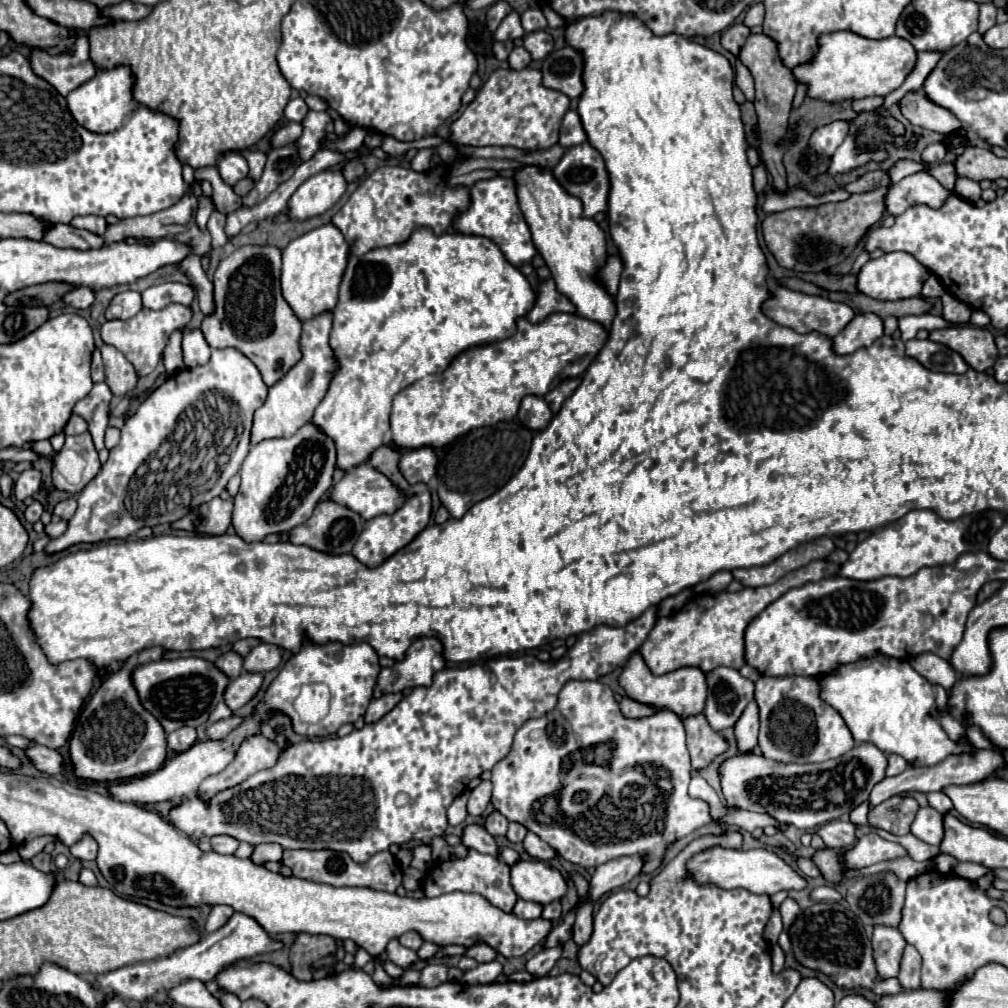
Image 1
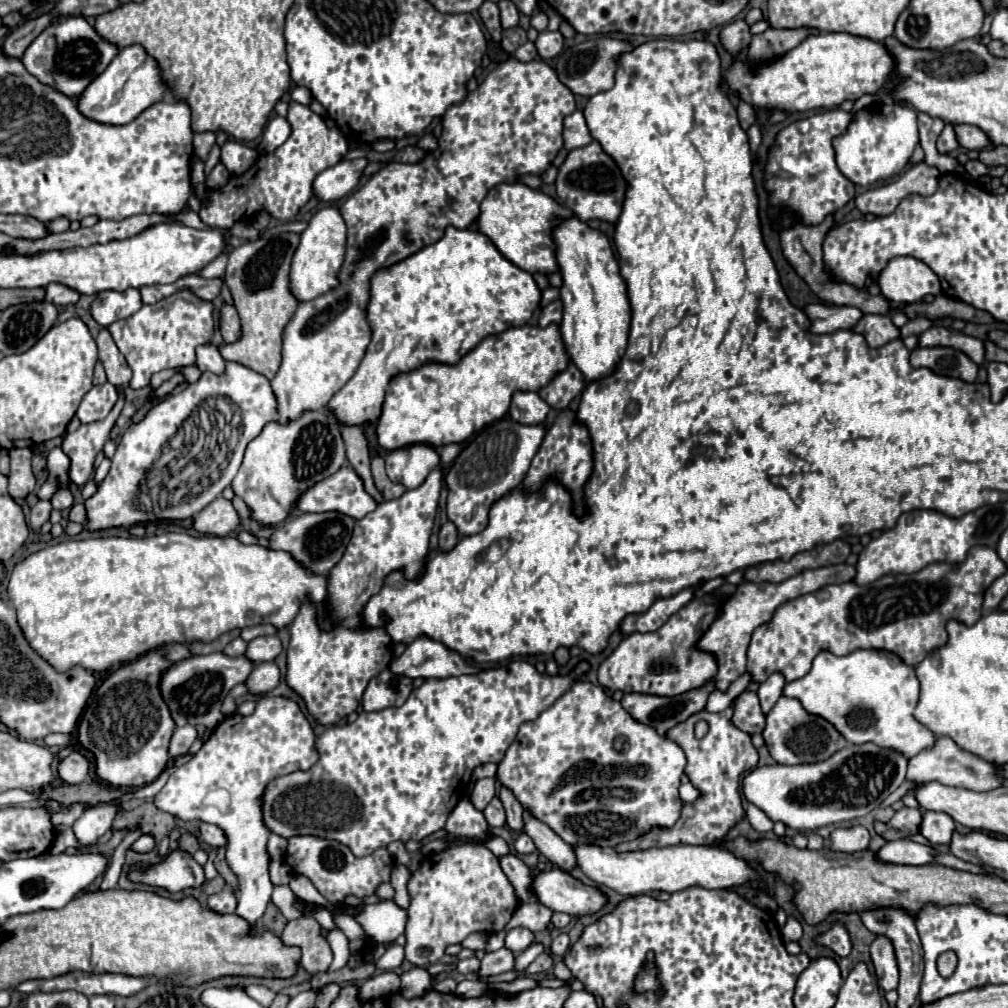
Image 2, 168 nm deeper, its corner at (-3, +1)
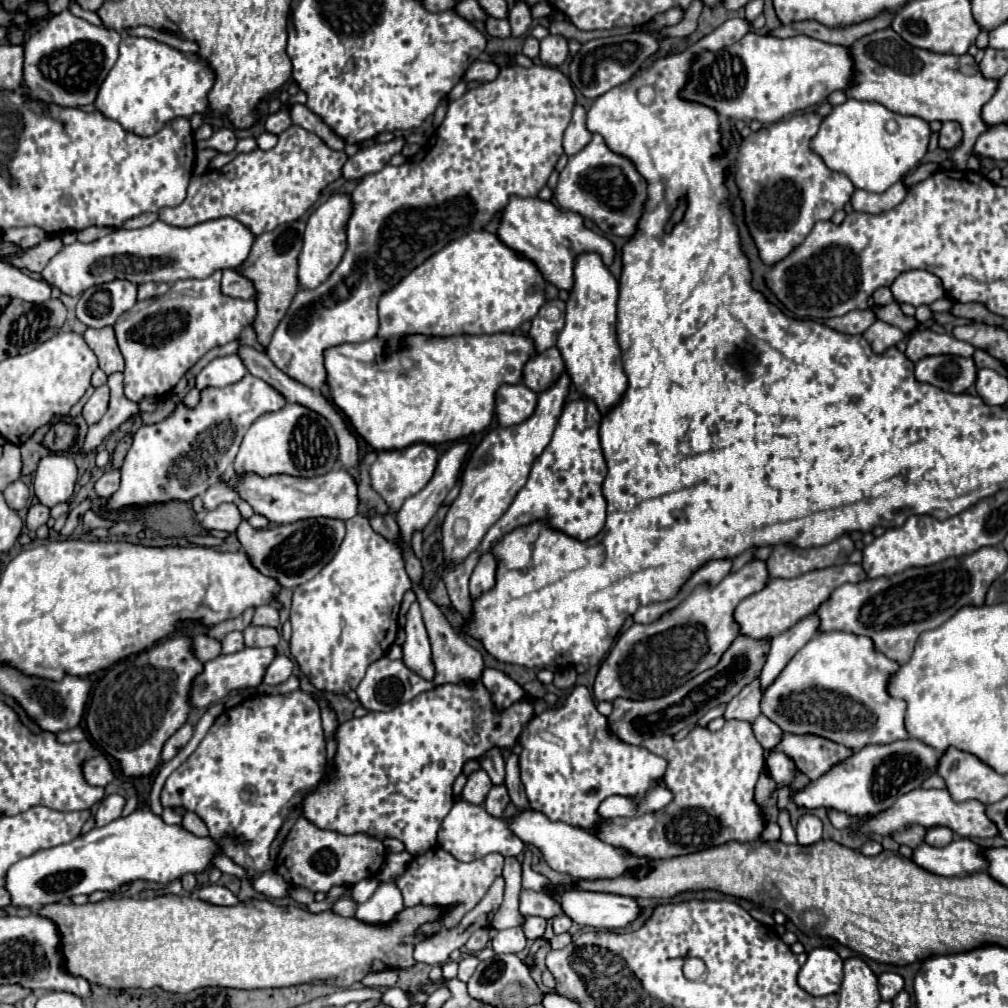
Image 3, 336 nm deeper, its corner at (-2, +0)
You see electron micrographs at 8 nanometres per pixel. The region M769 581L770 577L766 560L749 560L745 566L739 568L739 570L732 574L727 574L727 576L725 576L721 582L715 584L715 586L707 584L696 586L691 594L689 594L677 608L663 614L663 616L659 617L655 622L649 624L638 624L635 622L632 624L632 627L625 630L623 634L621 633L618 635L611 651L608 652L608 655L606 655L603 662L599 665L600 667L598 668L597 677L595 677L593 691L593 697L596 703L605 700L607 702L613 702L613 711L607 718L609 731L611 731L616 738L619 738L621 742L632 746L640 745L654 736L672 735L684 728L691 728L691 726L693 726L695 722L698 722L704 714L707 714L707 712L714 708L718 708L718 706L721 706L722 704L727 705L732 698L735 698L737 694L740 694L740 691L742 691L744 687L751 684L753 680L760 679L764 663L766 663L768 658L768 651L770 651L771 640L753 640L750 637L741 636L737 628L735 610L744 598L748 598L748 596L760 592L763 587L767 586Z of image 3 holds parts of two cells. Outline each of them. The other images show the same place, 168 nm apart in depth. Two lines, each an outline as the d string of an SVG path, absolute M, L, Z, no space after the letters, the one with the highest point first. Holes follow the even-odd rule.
M752 559L736 572L727 574L715 586L696 586L677 608L663 614L655 622L632 624L618 635L611 651L599 665L594 683L594 701L659 698L713 668L731 643L741 636L735 618L736 607L744 598L760 592L769 581L766 560Z
M746 636L737 637L717 665L691 678L670 694L648 700L626 698L613 700L613 711L607 718L609 731L621 742L636 746L654 736L672 735L684 728L691 728L704 714L722 704L727 705L744 687L753 680L760 679L770 646L769 639L753 640Z

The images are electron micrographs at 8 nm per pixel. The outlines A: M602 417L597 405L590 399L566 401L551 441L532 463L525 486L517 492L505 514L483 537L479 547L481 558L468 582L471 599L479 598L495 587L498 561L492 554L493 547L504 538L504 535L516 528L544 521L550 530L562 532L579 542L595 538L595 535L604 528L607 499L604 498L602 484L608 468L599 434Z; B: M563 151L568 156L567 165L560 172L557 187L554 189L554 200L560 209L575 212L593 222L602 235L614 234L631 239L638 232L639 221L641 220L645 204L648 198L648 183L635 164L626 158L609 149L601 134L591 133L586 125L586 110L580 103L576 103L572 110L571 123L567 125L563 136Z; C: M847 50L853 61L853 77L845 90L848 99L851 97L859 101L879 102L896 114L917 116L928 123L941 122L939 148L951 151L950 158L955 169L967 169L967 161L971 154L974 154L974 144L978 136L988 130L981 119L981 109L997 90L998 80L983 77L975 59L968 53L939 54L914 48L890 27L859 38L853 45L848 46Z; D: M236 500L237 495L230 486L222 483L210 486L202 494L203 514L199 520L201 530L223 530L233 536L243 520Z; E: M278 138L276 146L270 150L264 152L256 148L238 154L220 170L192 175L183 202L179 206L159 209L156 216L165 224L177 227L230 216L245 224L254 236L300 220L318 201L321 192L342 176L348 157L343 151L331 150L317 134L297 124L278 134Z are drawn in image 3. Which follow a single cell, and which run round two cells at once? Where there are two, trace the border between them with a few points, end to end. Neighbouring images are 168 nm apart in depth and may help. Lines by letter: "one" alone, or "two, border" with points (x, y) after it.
A: one
B: two, border (592, 133), (590, 140), (581, 149), (568, 157)
C: two, border (942, 123), (947, 120), (956, 121), (962, 131), (960, 142), (952, 151)
D: two, border (235, 502), (233, 500), (224, 501), (203, 514)
E: one

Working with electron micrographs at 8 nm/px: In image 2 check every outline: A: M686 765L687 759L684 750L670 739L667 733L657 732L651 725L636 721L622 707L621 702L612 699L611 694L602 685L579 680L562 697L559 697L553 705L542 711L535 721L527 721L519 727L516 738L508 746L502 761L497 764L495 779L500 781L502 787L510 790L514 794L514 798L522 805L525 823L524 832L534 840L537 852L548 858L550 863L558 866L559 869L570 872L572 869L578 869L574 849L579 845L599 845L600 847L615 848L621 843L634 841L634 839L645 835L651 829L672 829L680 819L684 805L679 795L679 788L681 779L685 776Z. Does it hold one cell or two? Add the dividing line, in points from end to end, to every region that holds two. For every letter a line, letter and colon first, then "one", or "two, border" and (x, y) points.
A: two, border (523, 810), (525, 809), (532, 816), (547, 824), (573, 849)

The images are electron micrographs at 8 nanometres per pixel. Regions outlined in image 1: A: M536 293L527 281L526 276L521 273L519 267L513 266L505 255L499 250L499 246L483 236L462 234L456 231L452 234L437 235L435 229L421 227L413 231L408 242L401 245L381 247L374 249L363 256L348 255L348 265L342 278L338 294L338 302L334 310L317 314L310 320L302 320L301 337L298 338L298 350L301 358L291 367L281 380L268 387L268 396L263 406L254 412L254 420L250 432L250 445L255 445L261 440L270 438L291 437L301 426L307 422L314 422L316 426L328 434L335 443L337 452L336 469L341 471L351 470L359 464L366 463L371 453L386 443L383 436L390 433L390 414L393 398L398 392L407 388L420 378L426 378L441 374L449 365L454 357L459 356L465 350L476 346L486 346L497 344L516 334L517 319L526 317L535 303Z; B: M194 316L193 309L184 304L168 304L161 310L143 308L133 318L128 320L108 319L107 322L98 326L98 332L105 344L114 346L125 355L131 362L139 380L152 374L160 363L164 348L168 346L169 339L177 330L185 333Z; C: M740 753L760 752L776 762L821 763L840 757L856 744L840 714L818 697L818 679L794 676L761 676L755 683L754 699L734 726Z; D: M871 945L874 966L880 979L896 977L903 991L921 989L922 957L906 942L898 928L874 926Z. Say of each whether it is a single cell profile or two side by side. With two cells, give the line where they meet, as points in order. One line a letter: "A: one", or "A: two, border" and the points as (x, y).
A: two, border (332, 311), (329, 345), (337, 361), (337, 368), (324, 396), (314, 410), (312, 420)
B: one
C: two, border (754, 699), (759, 711), (758, 750)
D: two, border (907, 942), (900, 957), (896, 977)

